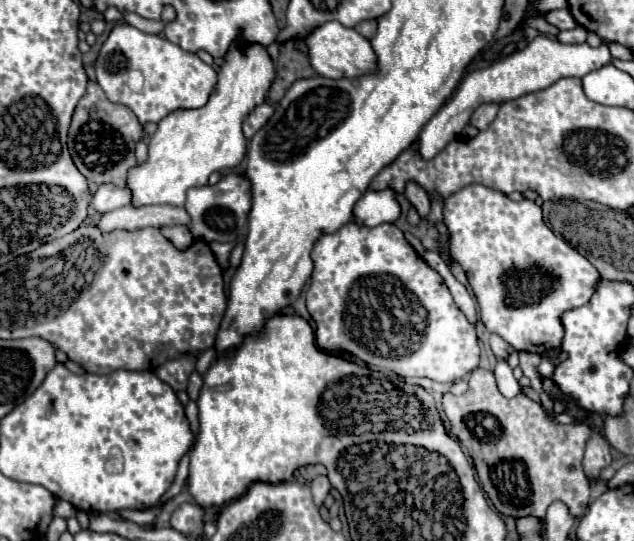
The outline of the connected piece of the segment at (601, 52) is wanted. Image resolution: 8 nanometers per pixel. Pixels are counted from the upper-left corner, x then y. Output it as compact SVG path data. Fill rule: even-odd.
M538 35L522 51L516 51L516 53L508 55L506 59L496 61L494 65L490 65L486 69L478 69L474 73L468 73L464 77L464 81L460 83L458 91L454 93L454 97L450 101L446 101L440 107L440 111L420 131L420 135L416 139L418 153L422 159L436 157L452 139L456 139L462 133L464 125L470 121L470 115L474 113L474 109L480 103L512 101L512 99L518 99L520 95L528 95L532 91L540 91L540 89L548 87L548 85L544 85L544 75L546 75L546 81L550 81L550 83L565 77L582 78L590 71L609 64L610 61L612 61L612 57L607 45L601 44L599 47L591 47L586 42L569 45L559 41L550 41L550 51L546 47L546 55L544 55L544 35Z

